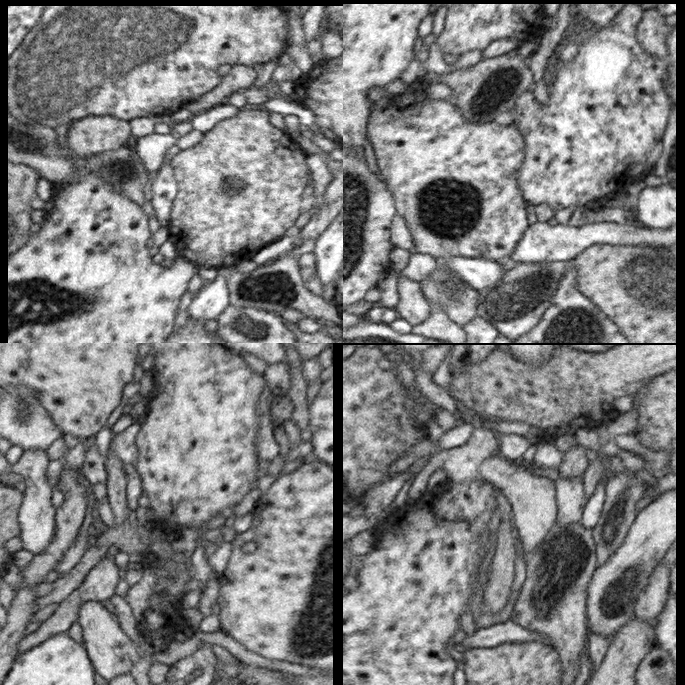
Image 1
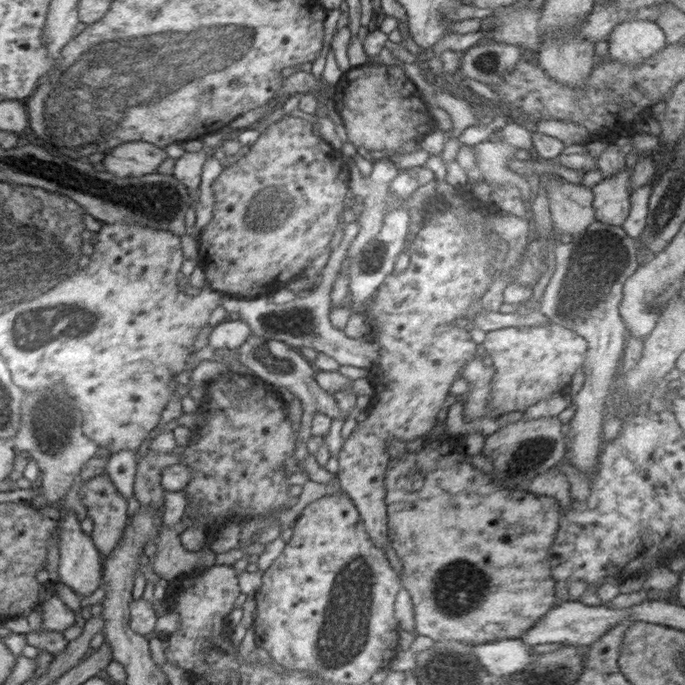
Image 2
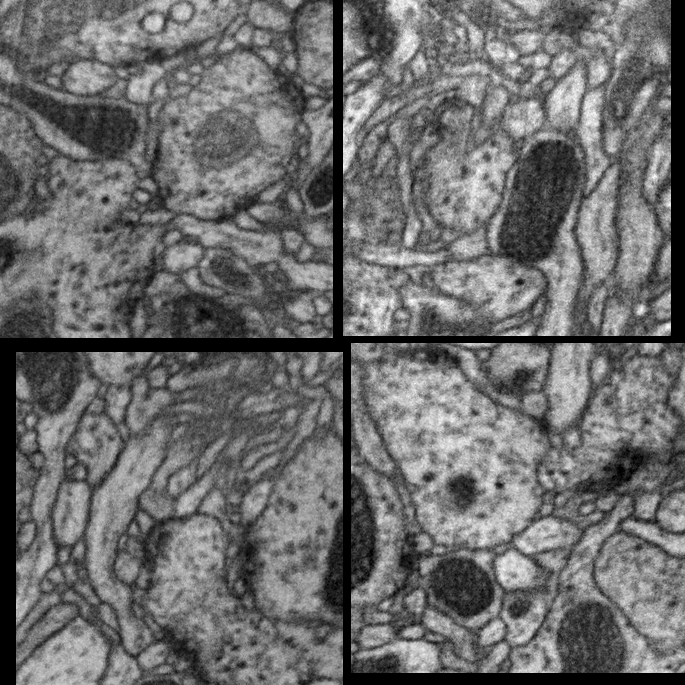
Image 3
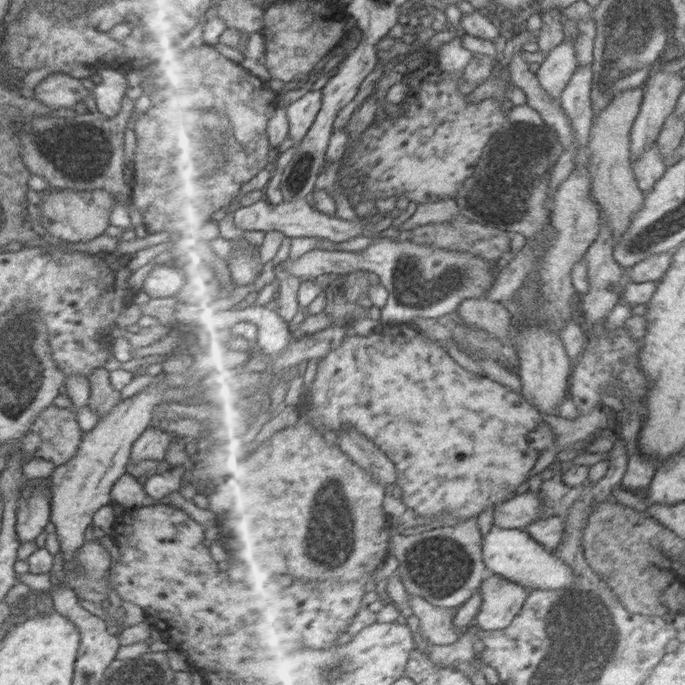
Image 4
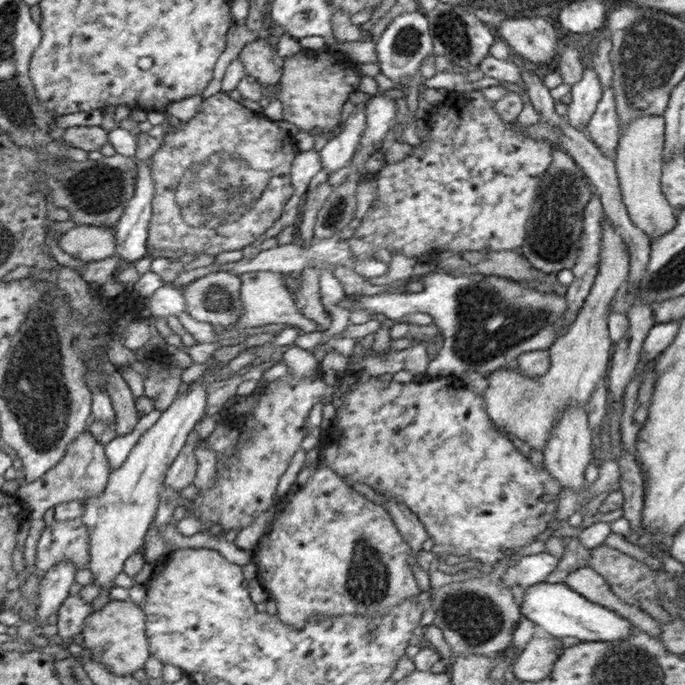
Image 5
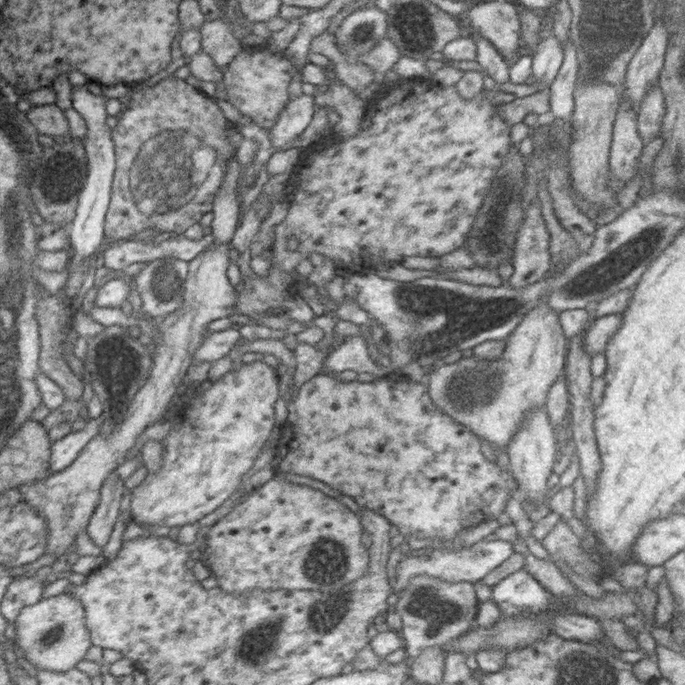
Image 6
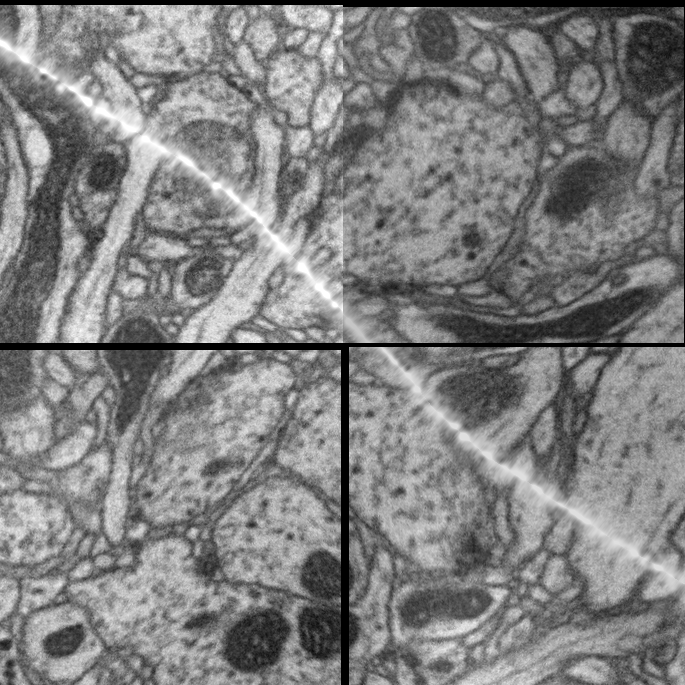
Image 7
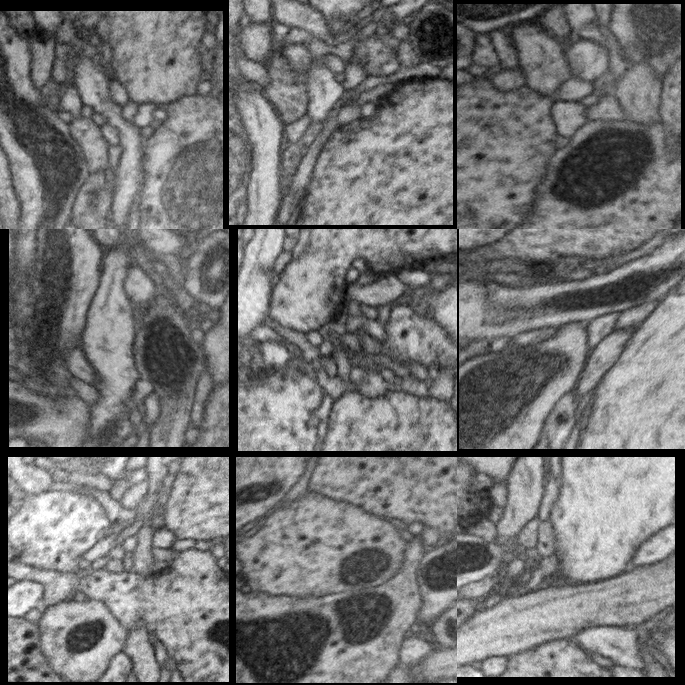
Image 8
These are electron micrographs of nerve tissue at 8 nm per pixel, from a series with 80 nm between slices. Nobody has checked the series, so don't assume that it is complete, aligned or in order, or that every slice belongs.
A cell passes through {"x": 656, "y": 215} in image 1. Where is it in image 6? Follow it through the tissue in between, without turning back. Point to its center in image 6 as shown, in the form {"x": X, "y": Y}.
{"x": 660, "y": 540}

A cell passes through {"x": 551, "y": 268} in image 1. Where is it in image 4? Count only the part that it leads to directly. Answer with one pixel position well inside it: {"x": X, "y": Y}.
{"x": 502, "y": 601}

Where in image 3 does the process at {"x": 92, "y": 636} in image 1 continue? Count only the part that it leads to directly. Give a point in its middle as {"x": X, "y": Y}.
{"x": 114, "y": 505}

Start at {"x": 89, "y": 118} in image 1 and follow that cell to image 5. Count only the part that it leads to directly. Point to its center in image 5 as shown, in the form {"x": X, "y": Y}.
{"x": 88, "y": 138}

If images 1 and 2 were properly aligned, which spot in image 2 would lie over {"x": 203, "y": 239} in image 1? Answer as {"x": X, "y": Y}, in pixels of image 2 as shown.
{"x": 231, "y": 268}

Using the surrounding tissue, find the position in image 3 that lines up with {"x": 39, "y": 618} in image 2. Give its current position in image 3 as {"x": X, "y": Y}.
{"x": 22, "y": 558}

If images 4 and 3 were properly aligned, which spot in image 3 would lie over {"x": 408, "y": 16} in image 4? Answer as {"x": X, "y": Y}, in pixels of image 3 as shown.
{"x": 433, "y": 37}

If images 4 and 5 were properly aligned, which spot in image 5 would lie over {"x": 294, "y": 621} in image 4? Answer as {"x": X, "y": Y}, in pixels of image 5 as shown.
{"x": 332, "y": 668}

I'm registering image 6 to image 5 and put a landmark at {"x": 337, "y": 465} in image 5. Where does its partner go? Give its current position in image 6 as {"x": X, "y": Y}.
{"x": 296, "y": 463}

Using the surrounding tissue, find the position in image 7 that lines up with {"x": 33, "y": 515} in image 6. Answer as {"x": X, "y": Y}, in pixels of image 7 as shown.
{"x": 46, "y": 509}

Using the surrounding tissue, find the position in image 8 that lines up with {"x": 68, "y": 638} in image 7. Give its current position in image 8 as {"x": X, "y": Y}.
{"x": 90, "y": 629}

